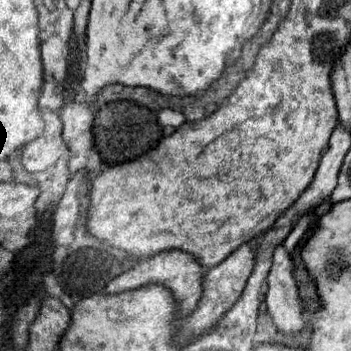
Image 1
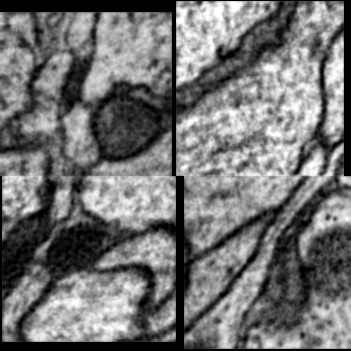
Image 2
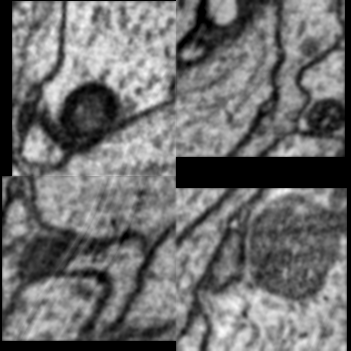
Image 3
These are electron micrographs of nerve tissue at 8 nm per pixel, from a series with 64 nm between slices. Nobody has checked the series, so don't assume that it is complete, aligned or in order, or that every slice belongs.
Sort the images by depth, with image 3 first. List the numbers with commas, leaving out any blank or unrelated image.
3, 2, 1

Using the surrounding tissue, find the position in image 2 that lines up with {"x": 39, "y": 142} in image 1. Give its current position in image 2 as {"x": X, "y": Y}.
{"x": 37, "y": 120}

